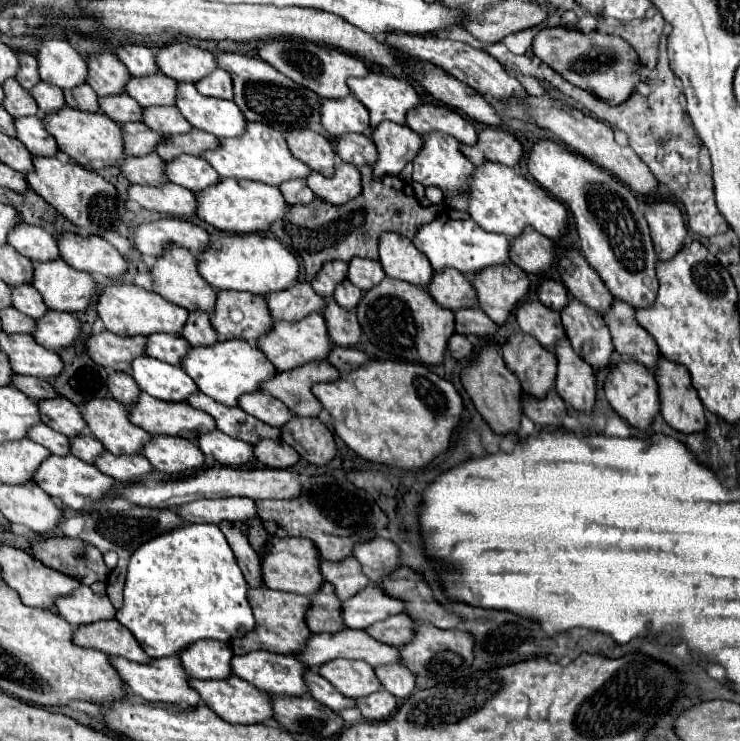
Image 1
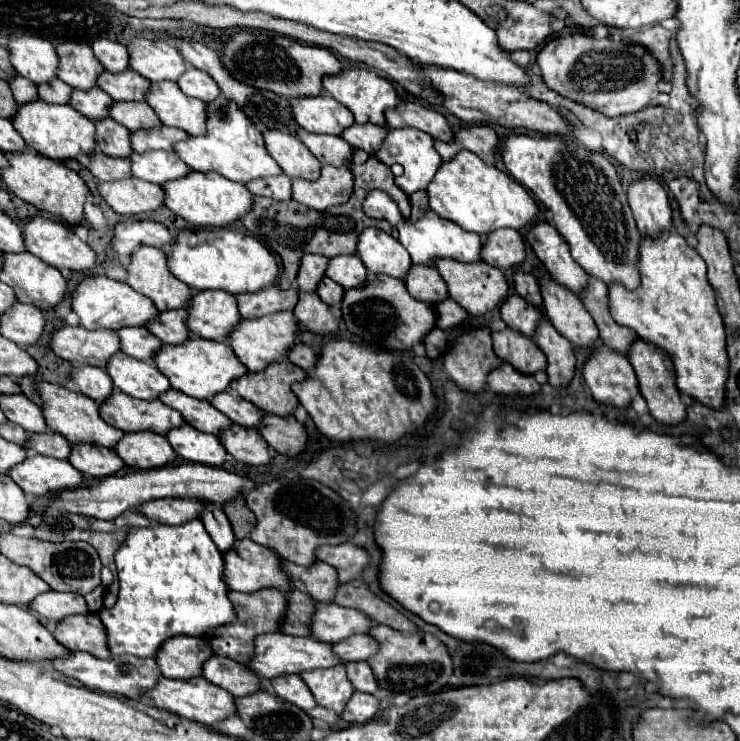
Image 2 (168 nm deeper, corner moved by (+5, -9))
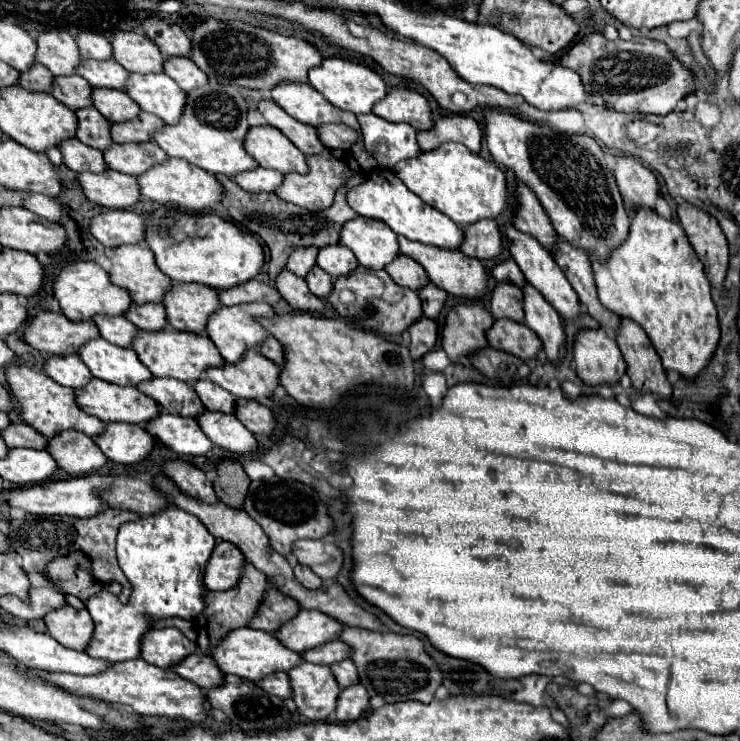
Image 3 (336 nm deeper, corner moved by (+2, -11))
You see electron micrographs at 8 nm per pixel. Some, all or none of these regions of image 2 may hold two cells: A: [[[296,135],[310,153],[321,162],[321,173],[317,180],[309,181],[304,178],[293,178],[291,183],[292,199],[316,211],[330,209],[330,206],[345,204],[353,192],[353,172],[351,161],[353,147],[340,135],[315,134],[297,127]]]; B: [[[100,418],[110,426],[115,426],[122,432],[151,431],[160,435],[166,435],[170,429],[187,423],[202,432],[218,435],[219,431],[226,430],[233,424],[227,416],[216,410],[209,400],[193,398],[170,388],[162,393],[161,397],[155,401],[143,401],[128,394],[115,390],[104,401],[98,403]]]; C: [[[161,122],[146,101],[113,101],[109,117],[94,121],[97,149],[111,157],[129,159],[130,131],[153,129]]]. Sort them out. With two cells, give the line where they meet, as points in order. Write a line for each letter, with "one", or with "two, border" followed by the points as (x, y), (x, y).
A: two, border (321, 165), (324, 163), (350, 165)
B: two, border (159, 398), (163, 403), (173, 407), (185, 422)
C: two, border (109, 117), (120, 123), (131, 130)

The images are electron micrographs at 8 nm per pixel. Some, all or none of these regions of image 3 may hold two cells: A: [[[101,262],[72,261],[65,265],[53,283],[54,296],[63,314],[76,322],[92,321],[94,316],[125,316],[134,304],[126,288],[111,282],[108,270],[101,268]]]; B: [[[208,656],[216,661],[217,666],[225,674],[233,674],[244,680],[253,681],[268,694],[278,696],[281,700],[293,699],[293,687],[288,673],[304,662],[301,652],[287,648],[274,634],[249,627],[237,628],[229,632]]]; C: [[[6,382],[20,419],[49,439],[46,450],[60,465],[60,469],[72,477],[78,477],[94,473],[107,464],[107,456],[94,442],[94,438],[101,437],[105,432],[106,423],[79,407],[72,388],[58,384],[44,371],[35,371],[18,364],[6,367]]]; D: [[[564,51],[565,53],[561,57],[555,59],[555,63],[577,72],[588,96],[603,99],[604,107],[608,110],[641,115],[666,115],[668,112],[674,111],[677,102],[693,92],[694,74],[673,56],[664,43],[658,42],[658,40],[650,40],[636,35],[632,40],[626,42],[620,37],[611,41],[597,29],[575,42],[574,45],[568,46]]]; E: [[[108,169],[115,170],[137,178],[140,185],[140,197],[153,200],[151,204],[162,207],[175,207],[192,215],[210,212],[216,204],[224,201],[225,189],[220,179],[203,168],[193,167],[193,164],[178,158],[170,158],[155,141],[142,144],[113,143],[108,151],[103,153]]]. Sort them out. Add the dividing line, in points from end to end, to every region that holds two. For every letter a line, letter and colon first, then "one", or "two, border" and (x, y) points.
A: one
B: two, border (287, 673), (285, 671), (275, 671), (255, 682)
C: two, border (93, 438), (82, 431), (69, 429), (61, 431), (49, 439)
D: one
E: two, border (169, 159), (153, 165), (143, 174), (136, 177)

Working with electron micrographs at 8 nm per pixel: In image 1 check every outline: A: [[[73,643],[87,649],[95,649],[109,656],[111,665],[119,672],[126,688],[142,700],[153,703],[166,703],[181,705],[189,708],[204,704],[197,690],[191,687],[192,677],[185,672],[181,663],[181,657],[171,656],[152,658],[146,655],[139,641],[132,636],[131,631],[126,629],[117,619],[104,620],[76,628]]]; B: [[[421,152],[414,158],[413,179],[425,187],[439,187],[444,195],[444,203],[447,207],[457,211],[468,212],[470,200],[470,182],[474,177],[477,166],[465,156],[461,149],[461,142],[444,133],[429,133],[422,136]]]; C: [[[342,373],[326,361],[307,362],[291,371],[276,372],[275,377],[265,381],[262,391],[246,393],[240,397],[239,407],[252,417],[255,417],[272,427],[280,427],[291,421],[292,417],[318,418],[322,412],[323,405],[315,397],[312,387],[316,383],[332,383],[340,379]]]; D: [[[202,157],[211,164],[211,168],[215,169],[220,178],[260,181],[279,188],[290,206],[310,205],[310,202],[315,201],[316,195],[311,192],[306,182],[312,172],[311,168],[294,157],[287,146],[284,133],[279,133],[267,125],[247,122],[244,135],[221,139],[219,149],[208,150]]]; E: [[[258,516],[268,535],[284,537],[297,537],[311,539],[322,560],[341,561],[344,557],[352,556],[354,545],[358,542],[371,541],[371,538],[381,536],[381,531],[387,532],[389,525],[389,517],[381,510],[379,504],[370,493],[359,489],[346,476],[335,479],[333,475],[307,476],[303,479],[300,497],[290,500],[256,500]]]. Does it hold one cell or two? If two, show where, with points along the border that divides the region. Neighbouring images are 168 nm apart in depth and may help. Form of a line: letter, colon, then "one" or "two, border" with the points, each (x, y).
A: two, border (109, 656), (122, 656), (135, 662), (143, 663), (152, 659)
B: one
C: two, border (262, 390), (278, 398), (296, 415)
D: two, border (305, 180), (301, 178), (285, 180), (279, 187)
E: one

